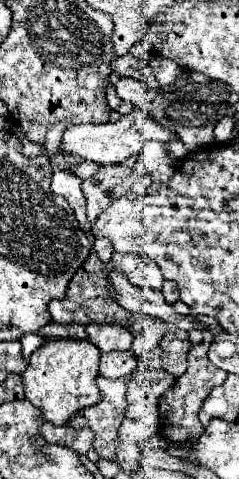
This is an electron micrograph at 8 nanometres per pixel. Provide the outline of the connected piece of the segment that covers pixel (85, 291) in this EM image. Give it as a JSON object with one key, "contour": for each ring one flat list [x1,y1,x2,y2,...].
{"contour":[[91,251,87,261,83,263,83,267,71,279,69,289,67,289,67,297,63,301,51,301,49,313,53,317,53,323,59,323,59,325,71,325,71,323,77,323,77,325,89,325,89,323,111,325,111,323,115,323,115,325,121,325,121,327,129,329,133,335,137,335,139,333,137,319,131,321,127,317,127,311,117,303,115,287,109,281,109,277,105,275,103,269,105,269,103,261,97,257,95,251]]}

